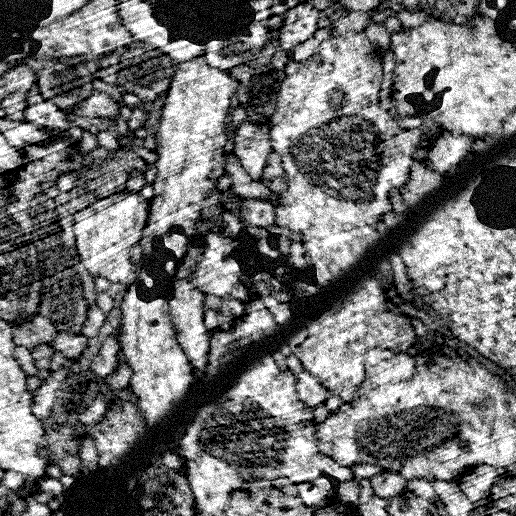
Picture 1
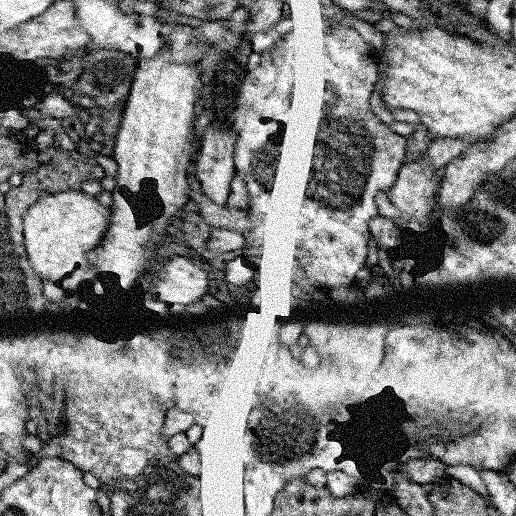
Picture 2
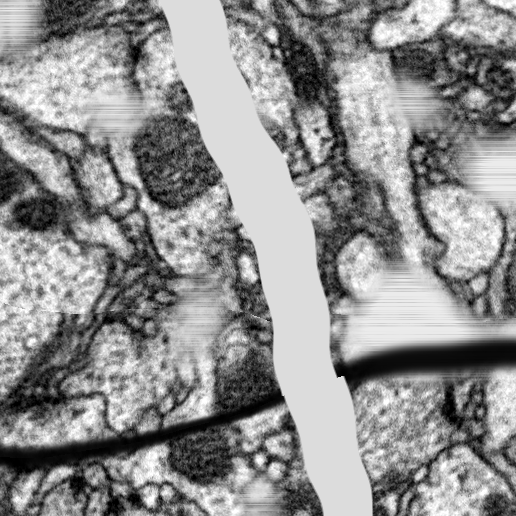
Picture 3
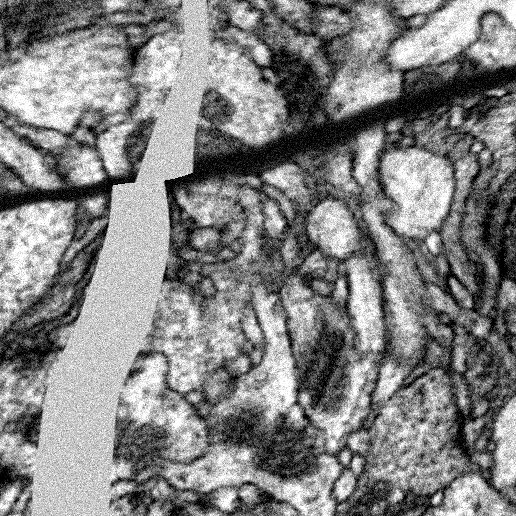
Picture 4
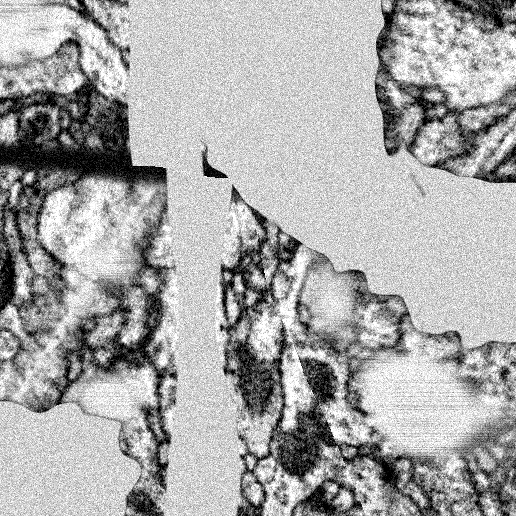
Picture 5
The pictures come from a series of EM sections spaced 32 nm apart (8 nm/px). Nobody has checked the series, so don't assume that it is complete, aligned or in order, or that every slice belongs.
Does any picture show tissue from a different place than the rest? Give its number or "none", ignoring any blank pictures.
none

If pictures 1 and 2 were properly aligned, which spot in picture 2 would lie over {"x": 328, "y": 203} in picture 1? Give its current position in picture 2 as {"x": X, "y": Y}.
{"x": 319, "y": 216}

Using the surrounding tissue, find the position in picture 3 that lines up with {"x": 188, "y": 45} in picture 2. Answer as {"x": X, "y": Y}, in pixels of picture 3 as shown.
{"x": 341, "y": 42}

